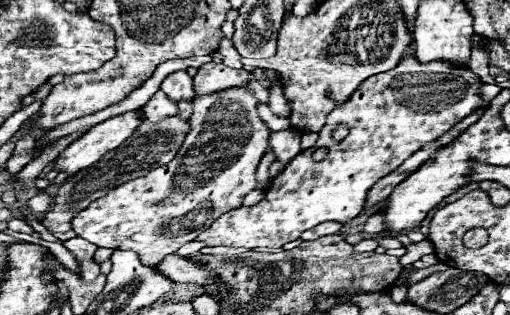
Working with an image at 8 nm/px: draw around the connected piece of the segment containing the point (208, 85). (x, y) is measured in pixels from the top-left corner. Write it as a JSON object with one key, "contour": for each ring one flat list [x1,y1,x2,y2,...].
{"contour":[[211,61,211,63,201,65,199,73,193,77,193,89,197,95,209,95,209,93,217,93,223,89,231,89,231,87,245,87,247,83,249,83,249,71,227,67,221,61]]}

